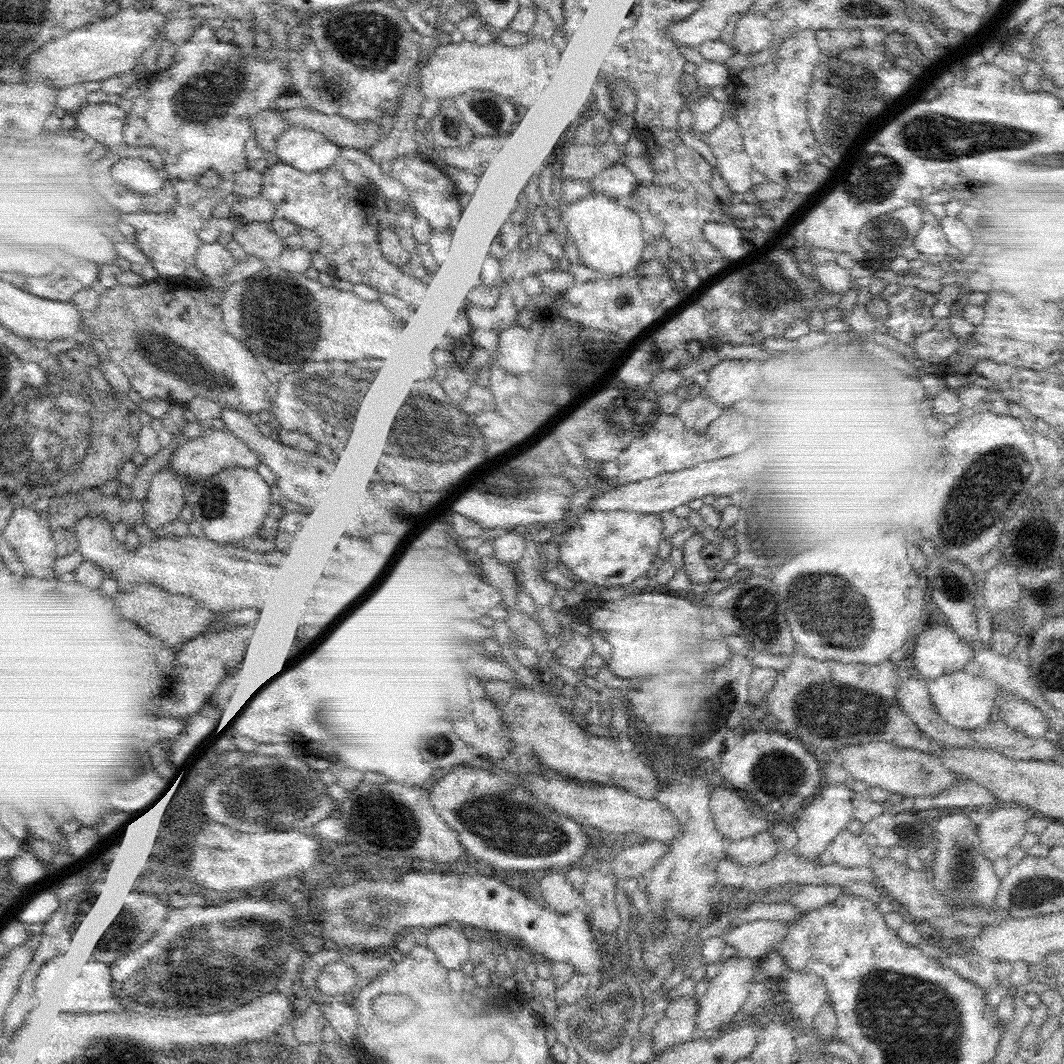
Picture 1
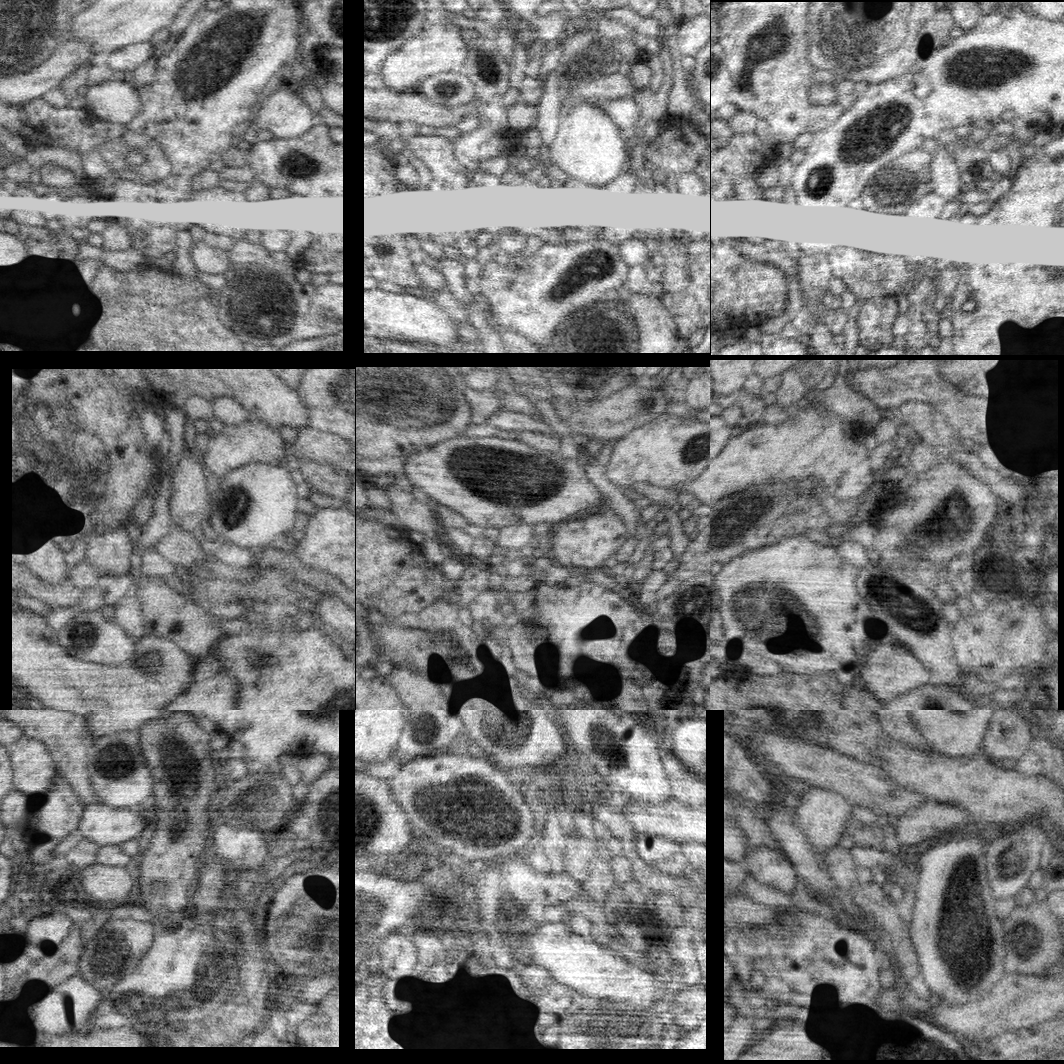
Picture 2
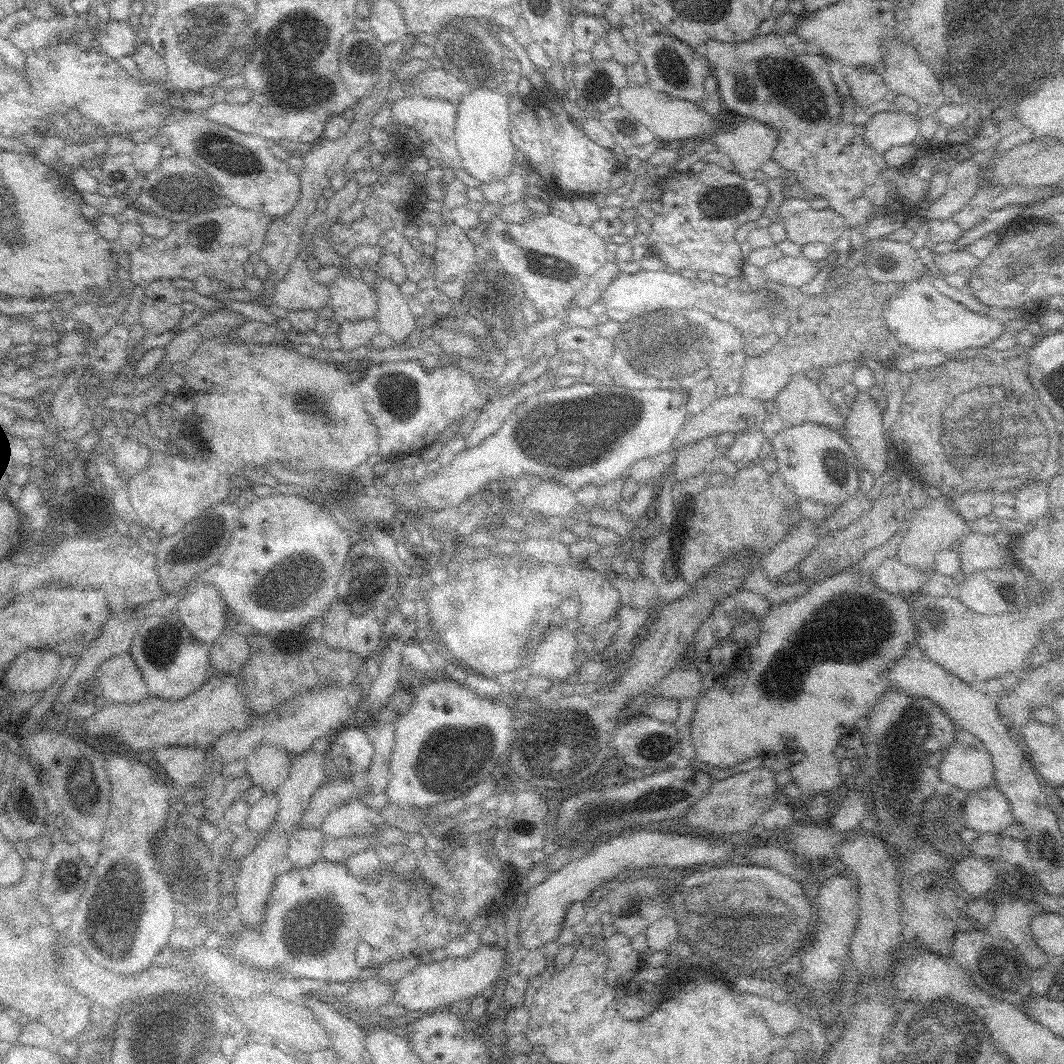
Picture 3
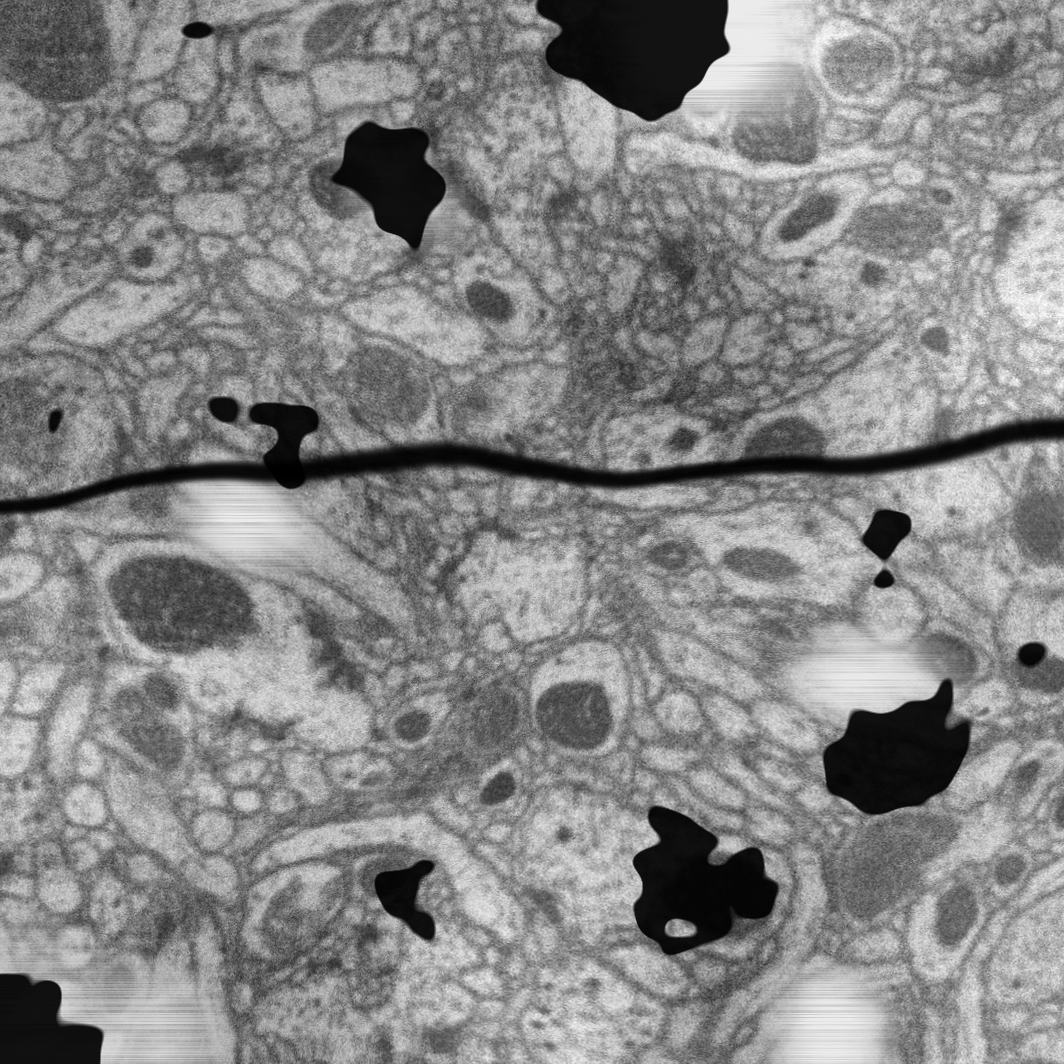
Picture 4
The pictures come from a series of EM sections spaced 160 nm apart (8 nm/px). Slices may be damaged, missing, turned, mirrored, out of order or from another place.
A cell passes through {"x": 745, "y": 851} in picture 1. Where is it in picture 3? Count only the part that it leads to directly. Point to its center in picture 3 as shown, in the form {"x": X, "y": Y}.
{"x": 305, "y": 847}

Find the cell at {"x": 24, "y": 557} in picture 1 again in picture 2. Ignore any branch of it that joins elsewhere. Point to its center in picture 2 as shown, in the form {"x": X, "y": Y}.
{"x": 44, "y": 557}

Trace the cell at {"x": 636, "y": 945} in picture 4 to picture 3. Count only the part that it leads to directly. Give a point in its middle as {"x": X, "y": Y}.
{"x": 428, "y": 987}

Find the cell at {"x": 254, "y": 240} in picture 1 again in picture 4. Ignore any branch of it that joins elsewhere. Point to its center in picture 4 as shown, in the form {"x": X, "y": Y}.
{"x": 206, "y": 212}

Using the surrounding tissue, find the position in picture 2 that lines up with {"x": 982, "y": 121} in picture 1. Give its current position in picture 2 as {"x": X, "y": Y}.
{"x": 1011, "y": 55}

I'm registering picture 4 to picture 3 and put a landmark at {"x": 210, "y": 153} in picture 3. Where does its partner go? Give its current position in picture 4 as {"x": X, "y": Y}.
{"x": 863, "y": 194}

